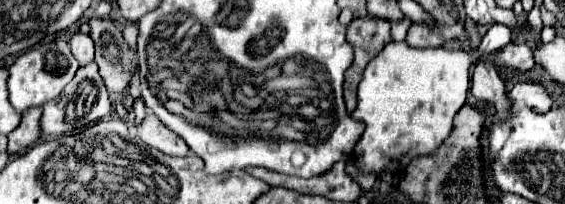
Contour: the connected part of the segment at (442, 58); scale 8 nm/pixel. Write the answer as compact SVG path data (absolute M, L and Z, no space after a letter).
M491 25L487 35L483 37L481 45L475 49L475 53L459 53L449 49L415 49L403 43L389 43L365 69L363 81L357 89L357 109L351 113L353 119L359 119L365 123L365 133L359 139L359 145L355 147L355 165L363 171L381 175L383 171L395 171L401 173L411 159L433 153L443 139L453 129L453 117L463 107L467 91L469 91L469 67L475 57L483 57L487 53L503 49L511 41L511 29L507 25Z

